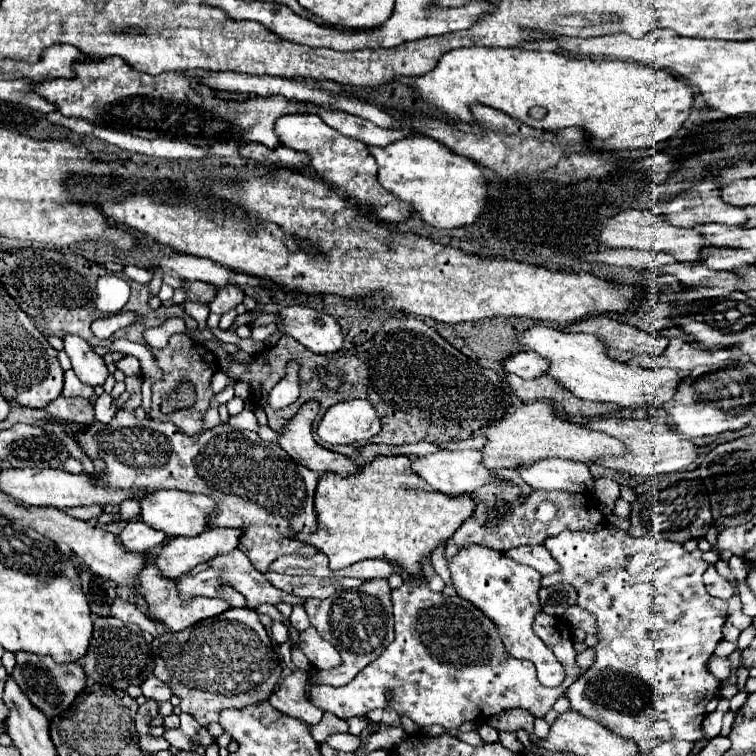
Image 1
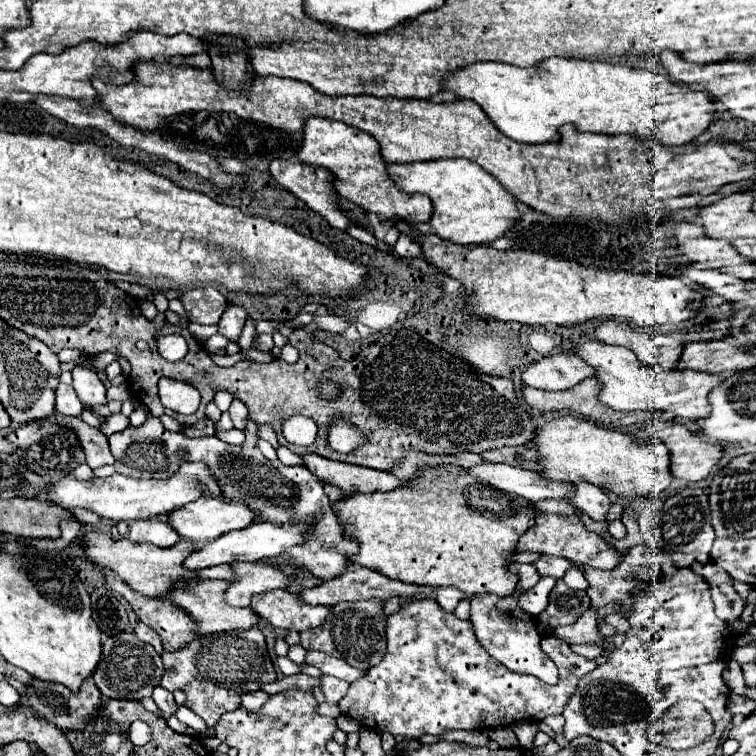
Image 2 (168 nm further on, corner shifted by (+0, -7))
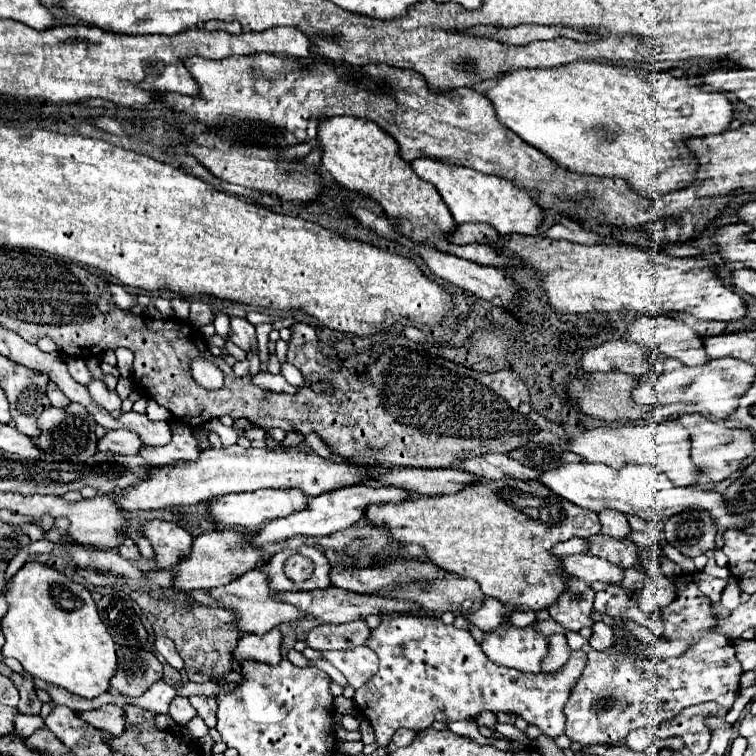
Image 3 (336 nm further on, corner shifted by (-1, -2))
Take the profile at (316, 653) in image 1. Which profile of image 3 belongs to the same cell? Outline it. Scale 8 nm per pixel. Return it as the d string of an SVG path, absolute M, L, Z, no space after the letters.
M359 646L355 650L339 650L339 652L323 652L325 658L345 674L345 678L349 680L349 686L353 686L355 690L359 686L363 686L365 682L371 680L371 676L377 674L377 666L379 666L379 658L377 654L367 648L367 646Z

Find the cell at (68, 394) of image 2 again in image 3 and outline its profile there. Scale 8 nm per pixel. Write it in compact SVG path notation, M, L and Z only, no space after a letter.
M53 382L47 384L47 398L49 398L49 402L51 402L53 406L57 406L57 408L65 408L65 406L69 404L69 398L67 398Z

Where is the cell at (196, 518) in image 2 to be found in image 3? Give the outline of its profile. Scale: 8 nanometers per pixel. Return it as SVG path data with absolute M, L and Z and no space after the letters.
M255 490L255 492L241 492L241 494L227 494L223 498L217 498L215 502L209 502L209 512L207 516L225 526L241 526L245 530L255 530L257 526L275 520L275 518L285 518L291 512L299 512L307 506L307 494L303 490Z

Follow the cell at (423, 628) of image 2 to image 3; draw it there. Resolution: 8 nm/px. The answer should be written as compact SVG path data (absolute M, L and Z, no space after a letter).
M391 614L383 616L381 624L371 632L367 646L379 656L379 672L355 692L355 704L359 706L361 714L371 722L377 736L377 746L385 748L391 742L391 736L399 728L409 730L425 730L433 722L453 722L453 720L467 720L477 718L481 712L489 710L497 712L513 712L521 716L527 724L533 724L541 730L541 734L549 738L557 738L565 730L565 714L563 706L571 694L571 688L579 680L585 664L587 654L583 650L575 650L567 664L553 672L553 674L525 674L519 670L503 668L493 664L481 650L481 646L473 640L471 632L459 630L455 626L447 626L441 618L435 616L417 616L417 614Z

